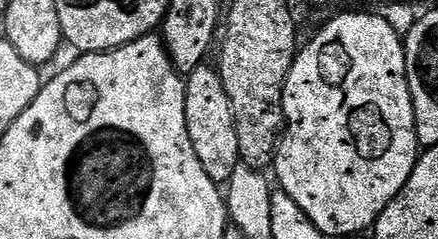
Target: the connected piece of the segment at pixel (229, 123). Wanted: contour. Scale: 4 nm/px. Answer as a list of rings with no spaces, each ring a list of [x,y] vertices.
[[[205,65],[190,72],[184,84],[184,100],[190,145],[194,145],[194,153],[198,153],[202,169],[206,169],[206,177],[210,177],[218,185],[227,184],[235,167],[241,162],[238,153],[238,133],[234,129],[230,101],[226,97],[219,70],[215,66]]]

